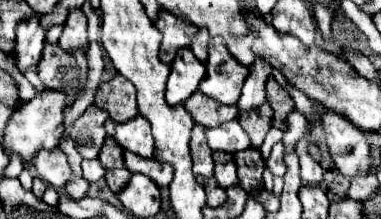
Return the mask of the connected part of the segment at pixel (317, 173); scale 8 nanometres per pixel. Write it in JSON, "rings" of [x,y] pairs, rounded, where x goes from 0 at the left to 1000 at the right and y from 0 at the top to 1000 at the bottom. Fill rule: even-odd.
{"rings":[[[801,607],[780,662],[780,699],[785,699],[785,753],[790,753],[790,817],[795,845],[837,845],[848,817],[848,772],[843,753],[811,708],[806,671],[816,644],[816,607]]]}

